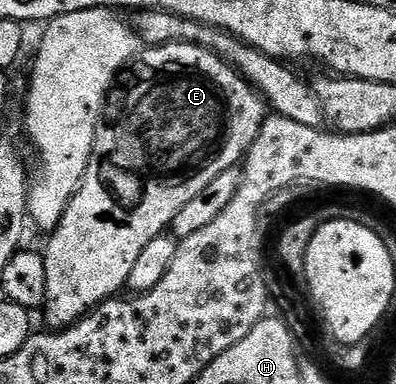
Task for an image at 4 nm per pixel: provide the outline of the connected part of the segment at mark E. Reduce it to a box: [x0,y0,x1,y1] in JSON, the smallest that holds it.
[44,44,268,330]

